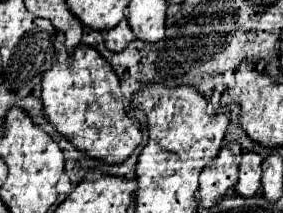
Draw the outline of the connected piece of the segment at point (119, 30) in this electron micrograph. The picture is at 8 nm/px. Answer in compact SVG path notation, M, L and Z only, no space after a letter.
M127 20L119 22L119 26L111 28L105 32L105 46L111 50L111 52L121 52L127 48L127 44L135 40L135 34L131 32Z

